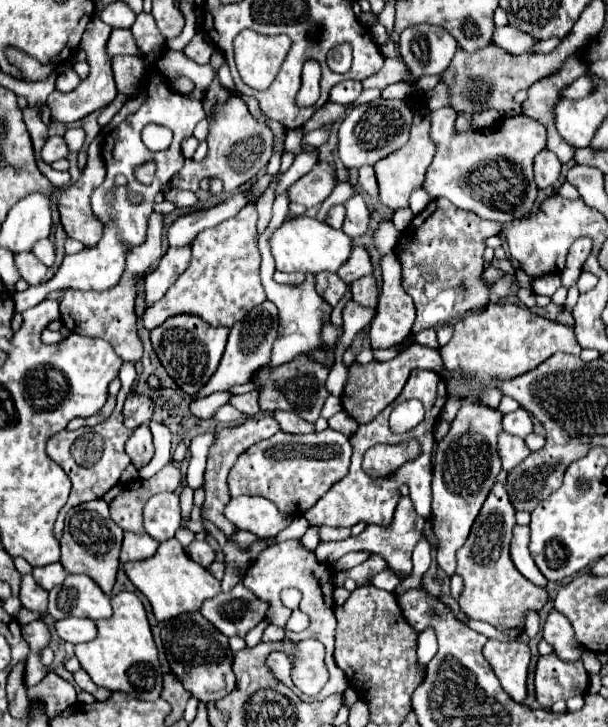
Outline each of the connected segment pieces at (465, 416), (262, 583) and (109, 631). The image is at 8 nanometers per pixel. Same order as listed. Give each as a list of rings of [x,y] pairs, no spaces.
[[[464,402],[450,424],[448,434],[436,444],[432,476],[432,530],[438,538],[438,566],[452,576],[456,570],[456,550],[466,542],[470,528],[488,498],[498,472],[502,470],[496,436],[502,430],[502,414]]]
[[[288,540],[288,542],[284,542],[284,544],[270,546],[270,550],[264,550],[264,552],[250,564],[250,568],[248,568],[248,572],[246,572],[246,578],[244,578],[242,582],[246,582],[246,588],[250,588],[254,594],[258,594],[260,600],[270,602],[270,610],[268,610],[266,618],[270,618],[270,622],[276,624],[276,626],[286,626],[286,622],[288,622],[288,618],[290,618],[290,614],[292,614],[292,610],[282,604],[280,592],[282,592],[284,588],[298,588],[298,590],[302,592],[300,610],[310,616],[310,626],[308,626],[306,630],[302,630],[302,632],[288,632],[288,630],[286,630],[286,638],[292,638],[294,642],[300,642],[300,640],[306,640],[306,638],[314,638],[314,640],[320,640],[320,642],[324,644],[324,648],[326,648],[326,666],[328,666],[328,672],[330,672],[330,680],[326,682],[326,686],[324,686],[316,696],[306,696],[306,694],[302,694],[302,692],[294,686],[294,682],[292,682],[292,678],[290,678],[292,664],[290,664],[290,660],[286,658],[284,652],[272,652],[272,654],[266,658],[266,660],[268,660],[266,666],[270,668],[270,672],[274,674],[274,678],[276,678],[278,682],[286,684],[290,690],[294,690],[304,702],[322,700],[322,698],[326,698],[326,696],[330,696],[330,694],[336,694],[336,692],[344,694],[344,690],[350,686],[350,682],[348,682],[346,674],[344,674],[344,672],[336,666],[336,662],[334,662],[334,628],[336,628],[336,620],[334,620],[334,598],[332,598],[332,590],[334,590],[334,588],[332,588],[332,578],[330,578],[328,566],[318,564],[314,552],[304,550],[298,540]]]
[[[120,592],[112,598],[114,616],[98,620],[98,636],[88,644],[76,646],[76,656],[82,668],[90,674],[94,684],[108,690],[120,690],[138,700],[158,700],[162,692],[162,670],[158,662],[158,648],[146,618],[140,598],[132,592]]]

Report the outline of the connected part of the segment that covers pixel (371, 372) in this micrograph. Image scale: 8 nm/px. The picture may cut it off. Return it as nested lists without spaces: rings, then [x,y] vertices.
[[[412,344],[408,346],[404,352],[400,352],[394,360],[388,360],[388,362],[370,362],[370,364],[364,364],[364,366],[358,366],[358,364],[352,364],[350,366],[350,374],[348,374],[348,382],[346,382],[346,388],[342,392],[342,404],[344,404],[344,410],[358,422],[358,424],[366,424],[370,422],[374,416],[378,416],[388,404],[392,404],[398,394],[402,392],[408,376],[412,370],[416,368],[422,368],[422,370],[434,370],[438,372],[444,380],[450,378],[450,372],[444,370],[444,364],[442,364],[442,358],[438,354],[438,350],[432,350],[428,346],[422,346],[422,344]]]

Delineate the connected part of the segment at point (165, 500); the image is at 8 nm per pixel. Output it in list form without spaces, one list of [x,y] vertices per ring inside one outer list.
[[[162,492],[152,496],[144,508],[144,530],[158,542],[174,538],[174,532],[180,528],[180,500],[176,494]]]

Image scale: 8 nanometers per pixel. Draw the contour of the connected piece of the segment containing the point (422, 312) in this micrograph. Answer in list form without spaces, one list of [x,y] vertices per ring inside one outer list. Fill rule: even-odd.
[[[434,198],[412,224],[402,232],[396,246],[402,264],[402,284],[416,304],[416,322],[412,334],[438,328],[466,312],[484,308],[488,304],[488,286],[480,280],[484,270],[484,240],[502,232],[500,222],[482,220],[472,210],[462,210],[446,198]]]

